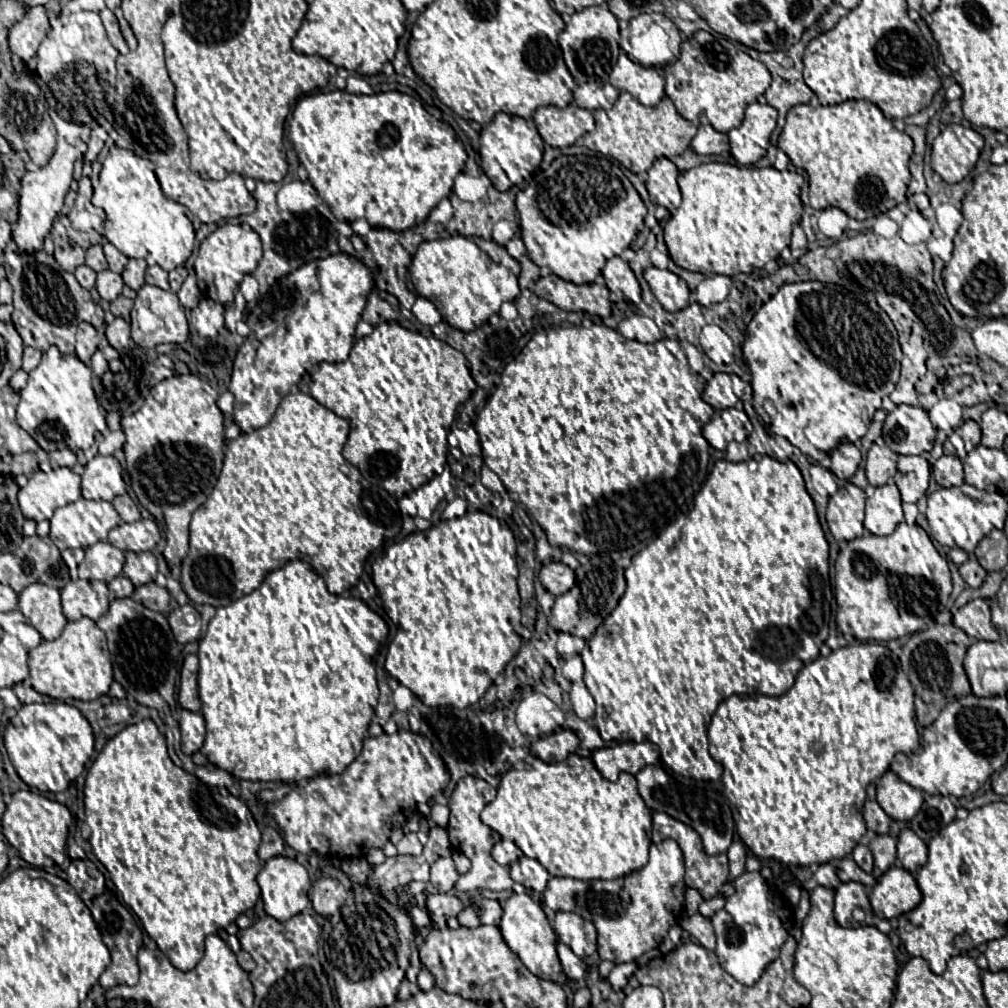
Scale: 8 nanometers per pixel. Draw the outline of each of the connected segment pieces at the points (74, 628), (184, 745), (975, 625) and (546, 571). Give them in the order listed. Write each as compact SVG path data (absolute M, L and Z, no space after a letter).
M89 617L67 621L61 637L55 641L41 641L29 651L29 669L33 689L51 699L79 699L95 701L107 695L113 683L113 667L107 649L107 637Z
M183 711L179 729L181 729L181 751L185 755L193 755L195 751L199 751L203 745L203 739L205 739L203 715L193 713L193 711Z
M985 599L969 601L965 607L961 607L955 613L953 623L973 639L999 641L999 633L991 623L991 611Z
M547 563L541 569L539 579L541 579L543 587L549 593L553 593L555 597L567 593L575 585L575 573L573 573L573 569L569 569L563 563Z

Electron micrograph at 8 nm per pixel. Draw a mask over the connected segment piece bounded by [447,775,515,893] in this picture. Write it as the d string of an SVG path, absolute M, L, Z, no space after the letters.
M469 775L469 777L463 777L463 779L457 783L455 791L451 793L451 799L449 799L451 817L449 817L449 825L447 825L447 834L452 847L461 851L463 855L467 855L469 861L471 861L469 873L461 875L459 881L455 883L455 889L457 889L457 891L463 891L463 893L483 891L483 889L505 891L505 889L513 889L513 885L515 885L515 881L509 877L509 871L503 869L503 867L491 857L491 849L493 849L493 845L495 845L495 835L493 835L493 829L487 827L487 825L479 819L479 813L481 813L487 803L495 799L496 793L496 788L489 785L489 783L485 783L483 779L477 779L477 777L471 777L471 775Z

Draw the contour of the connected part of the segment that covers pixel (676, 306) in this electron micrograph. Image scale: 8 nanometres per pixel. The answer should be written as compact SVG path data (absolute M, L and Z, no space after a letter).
M649 267L649 269L645 269L645 279L665 311L675 313L689 305L691 291L689 291L687 283L681 277L677 277L675 273L661 271L657 267Z

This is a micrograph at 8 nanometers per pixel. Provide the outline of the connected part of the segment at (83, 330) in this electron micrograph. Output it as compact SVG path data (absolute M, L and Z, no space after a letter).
M81 322L76 333L76 355L86 366L91 367L91 358L99 347L98 331L90 323Z

